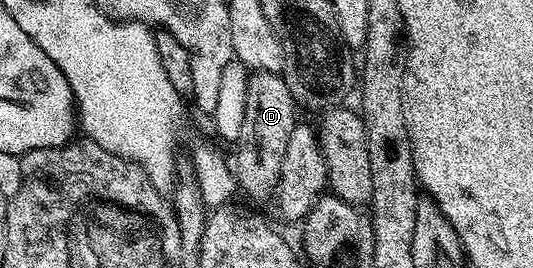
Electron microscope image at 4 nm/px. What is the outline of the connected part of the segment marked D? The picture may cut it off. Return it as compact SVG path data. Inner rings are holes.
M253 71L249 74L247 83L247 115L243 115L243 131L235 139L237 154L231 157L231 168L237 178L238 190L255 201L274 200L277 185L281 182L283 171L283 155L287 151L287 142L291 139L291 131L299 124L299 106L291 95L290 88L284 82L281 73L271 71Z

